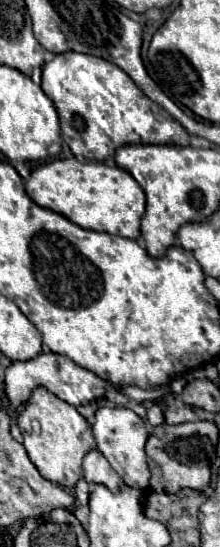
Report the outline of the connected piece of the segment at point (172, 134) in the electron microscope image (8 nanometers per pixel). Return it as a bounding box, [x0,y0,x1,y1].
[41,52,189,162]

